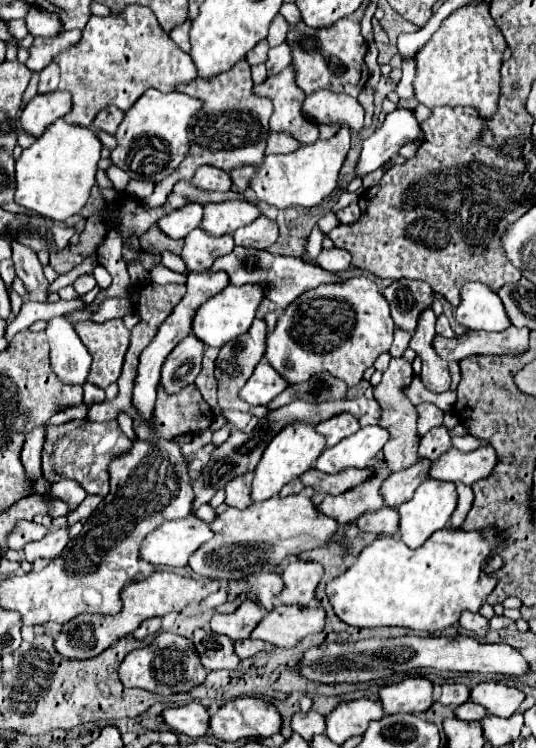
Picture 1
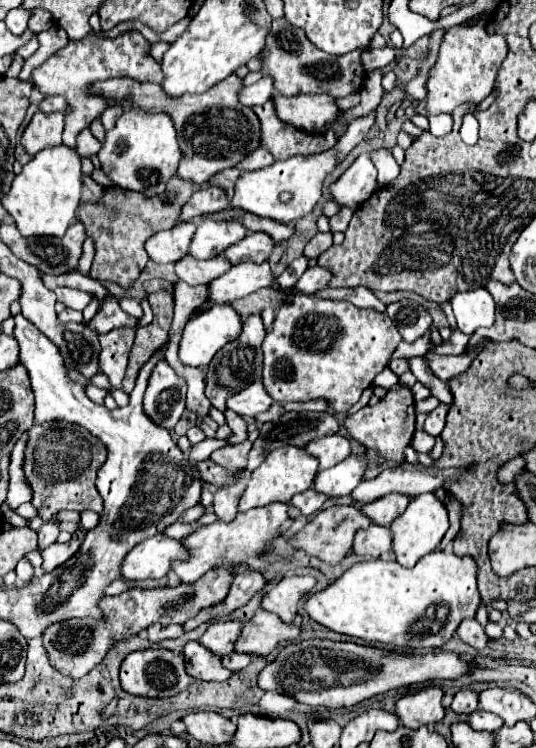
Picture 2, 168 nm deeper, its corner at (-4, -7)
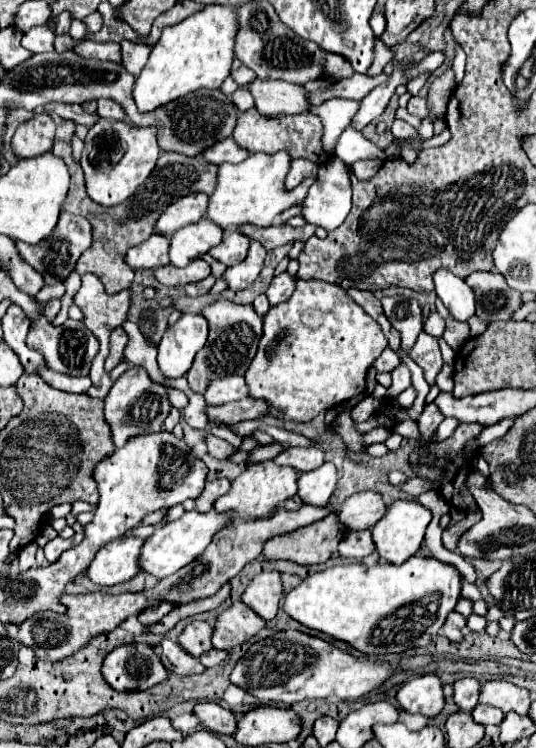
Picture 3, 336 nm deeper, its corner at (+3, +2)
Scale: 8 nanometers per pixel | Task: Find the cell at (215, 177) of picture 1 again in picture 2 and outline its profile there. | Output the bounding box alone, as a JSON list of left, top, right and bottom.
[179,187,229,221]

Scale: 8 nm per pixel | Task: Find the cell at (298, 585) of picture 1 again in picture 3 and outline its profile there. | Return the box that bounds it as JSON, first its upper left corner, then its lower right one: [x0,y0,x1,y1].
[242,570,284,620]

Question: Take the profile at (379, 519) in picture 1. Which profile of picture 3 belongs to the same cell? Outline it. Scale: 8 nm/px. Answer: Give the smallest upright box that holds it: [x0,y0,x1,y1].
[338,530,374,560]

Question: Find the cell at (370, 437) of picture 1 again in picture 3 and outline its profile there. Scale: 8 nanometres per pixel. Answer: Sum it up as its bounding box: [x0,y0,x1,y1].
[298,462,338,506]

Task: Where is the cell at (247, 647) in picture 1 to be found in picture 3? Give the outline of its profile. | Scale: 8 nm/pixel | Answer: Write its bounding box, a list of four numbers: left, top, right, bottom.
[200,650,230,668]

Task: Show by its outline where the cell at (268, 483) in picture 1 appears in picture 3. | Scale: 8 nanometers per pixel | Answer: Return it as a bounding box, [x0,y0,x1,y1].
[214,460,298,518]

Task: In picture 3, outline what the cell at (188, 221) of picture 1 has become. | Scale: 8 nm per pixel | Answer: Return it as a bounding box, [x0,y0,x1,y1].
[126,232,170,270]

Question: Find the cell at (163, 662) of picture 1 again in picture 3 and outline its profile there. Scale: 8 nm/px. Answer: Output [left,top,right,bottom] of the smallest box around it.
[102,644,168,690]

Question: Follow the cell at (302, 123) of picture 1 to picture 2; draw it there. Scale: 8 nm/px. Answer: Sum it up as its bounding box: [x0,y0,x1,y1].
[253,103,335,159]

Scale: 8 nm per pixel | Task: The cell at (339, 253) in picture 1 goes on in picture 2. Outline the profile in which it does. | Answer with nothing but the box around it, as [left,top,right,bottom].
[291,265,329,293]

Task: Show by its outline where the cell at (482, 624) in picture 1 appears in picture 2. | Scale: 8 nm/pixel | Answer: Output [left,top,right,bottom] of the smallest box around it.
[457,619,489,649]

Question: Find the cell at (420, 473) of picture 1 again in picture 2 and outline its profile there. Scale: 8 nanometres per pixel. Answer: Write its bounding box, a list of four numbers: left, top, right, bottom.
[361,495,409,527]

